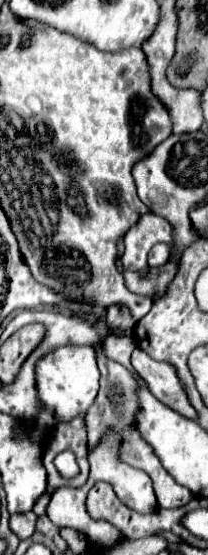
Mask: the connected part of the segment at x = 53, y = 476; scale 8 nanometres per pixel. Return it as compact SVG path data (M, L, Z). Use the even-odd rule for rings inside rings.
M77 415L77 419L71 419L69 423L63 423L61 427L55 427L51 439L47 441L43 463L47 469L47 489L53 493L63 483L69 487L81 487L89 475L89 463L87 463L87 427L85 427L85 415ZM61 451L73 451L79 465L79 475L73 479L63 479L59 471L53 465L53 459Z

